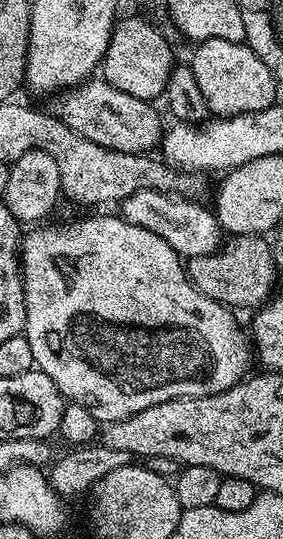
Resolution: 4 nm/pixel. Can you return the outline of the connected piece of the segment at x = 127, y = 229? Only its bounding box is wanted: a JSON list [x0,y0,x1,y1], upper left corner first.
[20,216,254,421]

